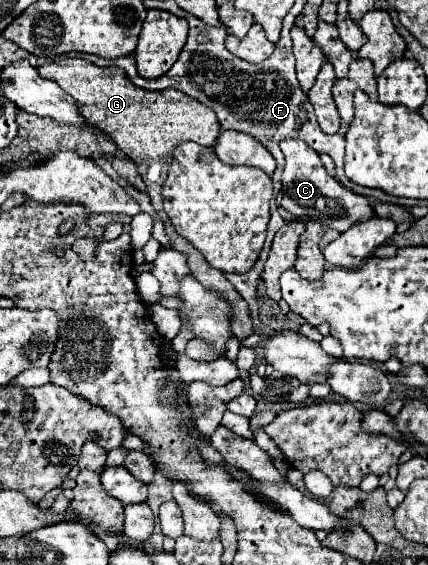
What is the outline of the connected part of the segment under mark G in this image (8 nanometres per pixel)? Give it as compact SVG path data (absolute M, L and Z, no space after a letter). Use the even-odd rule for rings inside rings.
M61 59L59 63L45 63L39 67L41 77L55 81L65 93L69 93L77 105L79 111L85 115L85 119L91 121L91 125L105 131L117 147L135 161L139 175L143 183L147 185L147 193L151 197L151 205L157 211L157 215L163 219L165 235L171 241L171 247L181 251L187 257L187 265L191 273L205 283L205 287L213 287L229 299L235 307L235 319L233 319L233 335L241 341L247 339L253 333L253 321L247 307L247 301L237 301L239 293L235 287L225 279L225 275L205 261L201 251L197 251L189 241L185 241L181 235L177 235L175 227L169 223L169 215L163 211L163 183L167 179L167 169L171 165L171 155L179 143L195 141L205 147L213 147L221 127L217 121L217 115L207 105L199 103L197 99L189 97L187 93L181 93L177 89L163 89L163 91L145 91L141 87L135 87L123 69L119 67L97 67L83 59Z

